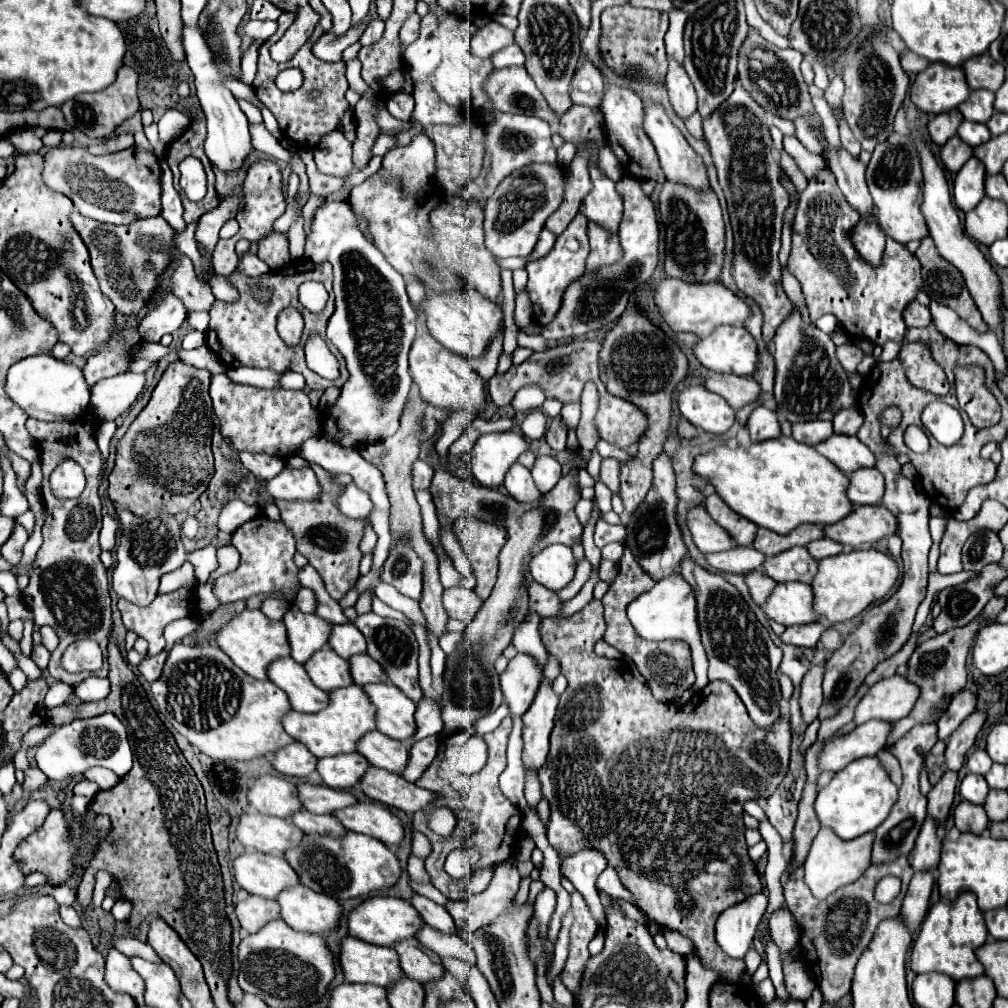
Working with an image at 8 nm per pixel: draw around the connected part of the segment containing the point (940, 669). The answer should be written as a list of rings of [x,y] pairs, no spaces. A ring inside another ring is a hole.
[[[992,598],[986,604],[986,608],[982,610],[982,614],[974,622],[970,622],[970,624],[966,624],[962,628],[952,628],[952,630],[948,630],[944,634],[938,634],[938,636],[934,636],[934,638],[930,638],[930,640],[916,646],[916,650],[912,652],[912,656],[908,660],[906,678],[914,686],[918,686],[920,696],[918,696],[912,712],[906,718],[902,718],[900,722],[892,724],[886,748],[890,748],[896,740],[900,740],[910,728],[914,728],[918,724],[924,724],[924,722],[936,722],[944,714],[944,710],[948,708],[950,698],[956,692],[964,690],[964,686],[966,686],[966,658],[968,658],[970,646],[974,642],[974,636],[980,630],[980,626],[992,622],[1002,608],[1004,608],[1004,598]]]

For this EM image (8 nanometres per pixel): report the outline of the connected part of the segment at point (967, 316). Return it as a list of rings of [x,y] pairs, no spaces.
[[[930,236],[922,238],[922,244],[920,244],[920,248],[916,250],[916,258],[918,258],[920,264],[922,264],[922,290],[924,290],[932,300],[936,300],[936,302],[940,302],[940,304],[944,304],[944,306],[956,310],[956,314],[958,314],[964,322],[968,322],[976,332],[980,332],[980,334],[988,332],[988,324],[986,324],[984,318],[980,316],[980,310],[976,308],[976,304],[974,304],[974,300],[972,300],[972,296],[970,296],[970,292],[968,292],[968,288],[966,288],[966,282],[962,280],[962,274],[958,272],[956,266],[952,266],[948,260],[944,260],[944,258],[938,254],[938,250],[936,250],[936,246],[934,246],[934,242],[932,242]]]

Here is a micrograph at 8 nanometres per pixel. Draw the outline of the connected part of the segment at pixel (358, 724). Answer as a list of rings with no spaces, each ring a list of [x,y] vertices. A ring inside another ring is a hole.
[[[356,684],[348,688],[336,688],[328,692],[328,706],[314,714],[302,714],[296,710],[290,710],[282,718],[284,730],[298,742],[302,742],[316,758],[332,756],[332,754],[344,754],[354,752],[358,738],[362,738],[366,732],[374,730],[374,708],[364,694],[364,690]]]

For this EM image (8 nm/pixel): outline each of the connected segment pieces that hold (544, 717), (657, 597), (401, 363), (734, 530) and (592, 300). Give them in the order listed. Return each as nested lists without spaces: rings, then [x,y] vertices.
[[[542,674],[536,698],[528,708],[528,712],[522,716],[522,722],[524,722],[522,760],[528,768],[538,770],[546,762],[548,736],[554,728],[556,706],[558,706],[558,696],[552,690],[552,682]]]
[[[672,574],[664,580],[660,580],[652,590],[640,594],[628,606],[628,620],[634,626],[636,634],[644,640],[682,640],[682,642],[686,642],[692,652],[692,664],[694,664],[694,674],[696,674],[696,682],[694,682],[692,690],[698,692],[708,684],[708,678],[706,678],[708,660],[706,660],[706,652],[704,652],[701,642],[698,622],[696,622],[696,600],[694,600],[690,584],[680,574]]]
[[[326,202],[314,216],[310,232],[306,236],[306,252],[304,256],[312,256],[312,262],[330,262],[334,268],[334,294],[336,294],[336,310],[328,322],[328,338],[340,350],[346,360],[350,378],[342,386],[340,398],[326,410],[330,418],[334,418],[336,428],[324,428],[324,436],[330,442],[340,444],[342,448],[356,448],[364,442],[382,442],[390,438],[398,430],[398,420],[402,416],[408,390],[412,386],[412,378],[408,374],[408,352],[412,340],[416,336],[418,314],[410,304],[406,294],[404,276],[390,266],[390,262],[380,254],[380,250],[364,236],[358,228],[356,216],[352,208],[344,202]]]
[[[710,494],[706,498],[704,506],[706,506],[708,514],[714,518],[714,522],[718,526],[722,526],[734,538],[734,542],[738,546],[750,546],[752,544],[758,528],[750,520],[746,520],[746,518],[738,516],[736,512],[732,512],[716,494]]]
[[[624,176],[616,184],[616,188],[624,200],[624,216],[618,226],[622,258],[614,264],[602,266],[600,270],[584,272],[580,278],[576,278],[576,282],[568,286],[562,298],[562,306],[556,312],[556,318],[540,326],[540,334],[546,340],[576,338],[614,324],[624,314],[630,296],[640,288],[640,282],[646,282],[658,264],[658,222],[654,204],[642,192],[640,182],[632,176]]]

